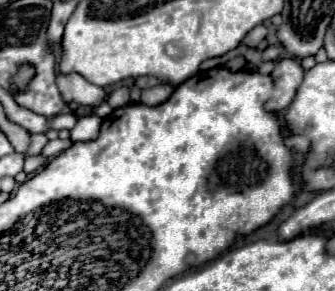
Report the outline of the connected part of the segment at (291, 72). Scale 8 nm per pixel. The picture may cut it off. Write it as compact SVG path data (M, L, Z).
M283 58L277 62L271 76L275 80L275 90L273 90L273 98L267 104L267 108L273 112L281 112L295 98L295 92L303 82L305 70L297 58Z

